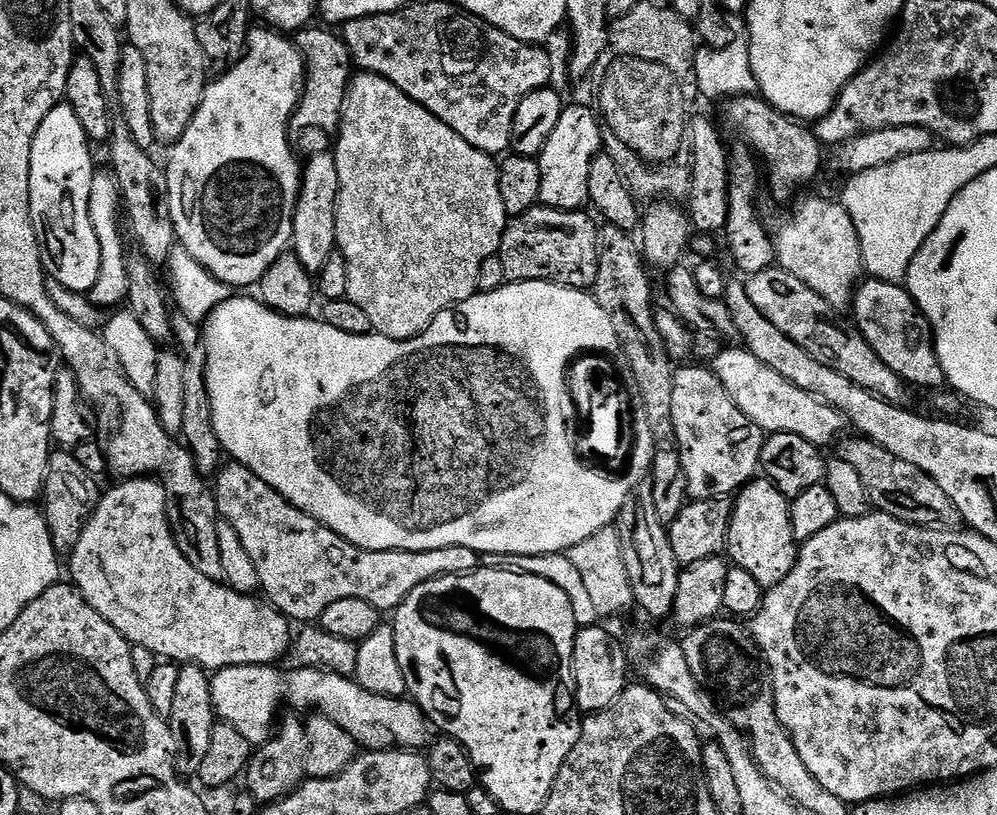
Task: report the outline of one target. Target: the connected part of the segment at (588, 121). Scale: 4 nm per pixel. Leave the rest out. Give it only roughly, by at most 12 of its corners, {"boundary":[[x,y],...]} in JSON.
{"boundary":[[565,107],[538,157],[540,204],[575,212],[589,203],[601,117]]}

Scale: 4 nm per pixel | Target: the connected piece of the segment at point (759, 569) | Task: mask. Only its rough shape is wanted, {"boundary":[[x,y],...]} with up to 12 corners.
{"boundary":[[767,478],[734,500],[727,559],[767,590],[794,570],[789,497]]}

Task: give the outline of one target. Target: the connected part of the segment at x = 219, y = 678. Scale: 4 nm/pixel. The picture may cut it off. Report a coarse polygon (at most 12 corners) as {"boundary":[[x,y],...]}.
{"boundary":[[267,664],[211,677],[212,708],[265,744],[285,700],[330,718],[361,749],[424,750],[433,725],[411,699],[355,679]]}

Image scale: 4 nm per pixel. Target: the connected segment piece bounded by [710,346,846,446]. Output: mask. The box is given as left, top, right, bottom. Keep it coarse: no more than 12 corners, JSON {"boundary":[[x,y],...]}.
{"boundary":[[743,346],[710,364],[765,433],[827,446],[846,421]]}

